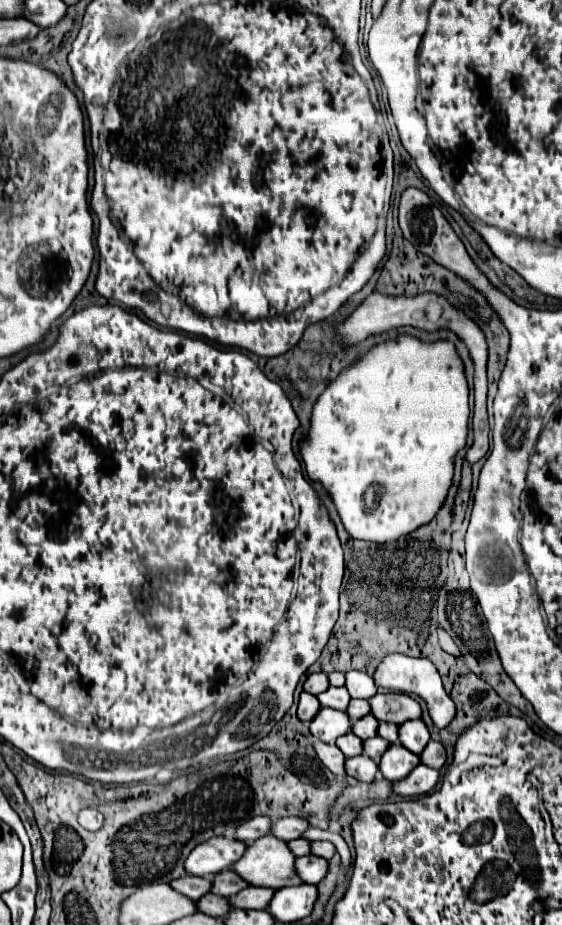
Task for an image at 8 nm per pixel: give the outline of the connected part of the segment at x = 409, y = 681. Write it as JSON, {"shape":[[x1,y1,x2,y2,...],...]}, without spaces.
{"shape":[[386,655,374,673,374,681,378,687,384,687,388,691,402,691,408,695,420,695,428,703,430,717,438,729,448,727,456,715,456,705,444,691,438,669,428,659,416,659,416,657,408,657,408,655]]}

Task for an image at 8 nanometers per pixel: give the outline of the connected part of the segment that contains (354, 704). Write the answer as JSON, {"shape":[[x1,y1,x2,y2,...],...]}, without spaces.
{"shape":[[352,699,350,705,348,705,348,709,346,709,346,713,350,715,352,721,358,721,358,719,362,719,364,715,370,713,370,703,368,703,366,699]]}

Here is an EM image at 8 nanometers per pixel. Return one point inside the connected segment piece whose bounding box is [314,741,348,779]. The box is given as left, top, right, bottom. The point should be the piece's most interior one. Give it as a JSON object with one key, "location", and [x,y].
{"location":[330,755]}

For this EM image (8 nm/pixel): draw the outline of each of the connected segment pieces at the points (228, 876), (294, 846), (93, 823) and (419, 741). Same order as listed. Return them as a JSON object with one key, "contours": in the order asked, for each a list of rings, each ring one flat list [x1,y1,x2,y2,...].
{"contours":[[[232,869,218,873,212,879,212,893,216,895,224,895,224,897,236,897,244,887,248,887,250,883,242,881,242,877,238,877,238,873,234,873]],[[300,837,300,839,290,841,288,845,290,845,290,849,292,849,292,853,294,853,296,857,302,857,302,855,308,855,308,853,310,853,310,843,312,843,312,841]],[[82,809,78,819,80,819,80,825,88,831,100,829,100,811,96,811,96,809]],[[422,719,406,721,406,723,400,725,400,743,402,743,408,751,420,755,428,741,430,741,430,733,428,733,428,727,424,725]]]}

